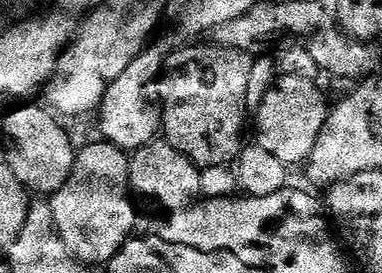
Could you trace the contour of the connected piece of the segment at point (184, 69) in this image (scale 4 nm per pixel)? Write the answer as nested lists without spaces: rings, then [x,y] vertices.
[[[210,46],[211,47],[187,47],[184,51],[173,52],[172,55],[170,52],[169,63],[172,63],[175,68],[173,68],[168,75],[166,72],[166,74],[158,80],[162,138],[166,139],[169,145],[173,145],[173,149],[177,149],[181,153],[185,153],[189,156],[195,162],[195,166],[200,169],[208,167],[209,165],[230,164],[232,160],[234,160],[235,156],[239,154],[241,140],[244,138],[244,136],[242,137],[243,118],[248,118],[249,115],[247,106],[245,105],[245,81],[249,81],[249,69],[251,68],[252,56],[246,51],[239,51],[236,47]]]

